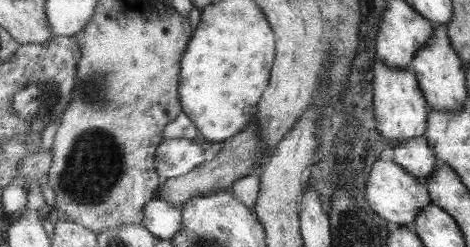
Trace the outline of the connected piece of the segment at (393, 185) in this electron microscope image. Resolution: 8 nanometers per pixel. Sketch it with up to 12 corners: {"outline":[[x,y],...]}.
{"outline":[[377,159],[363,198],[394,228],[412,228],[431,204],[426,188]]}

